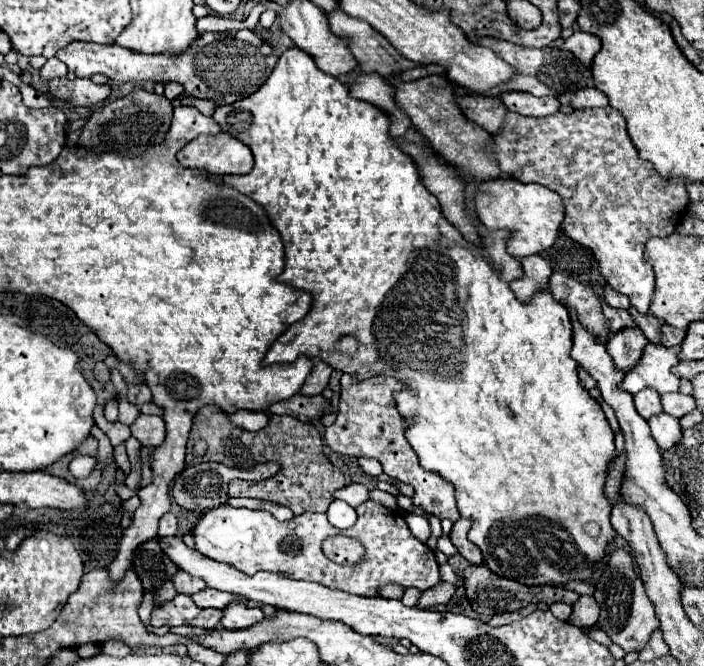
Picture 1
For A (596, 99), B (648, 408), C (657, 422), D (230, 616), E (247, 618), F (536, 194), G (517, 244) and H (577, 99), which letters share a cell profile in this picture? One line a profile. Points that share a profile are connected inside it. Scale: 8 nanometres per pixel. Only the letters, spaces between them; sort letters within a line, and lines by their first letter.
A H
B
C
D E
F G

